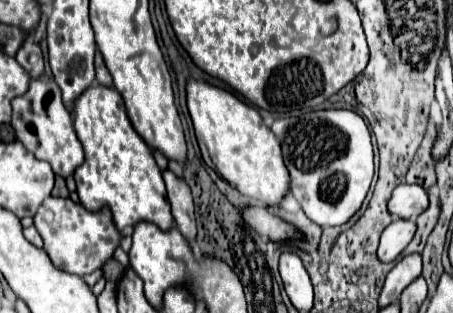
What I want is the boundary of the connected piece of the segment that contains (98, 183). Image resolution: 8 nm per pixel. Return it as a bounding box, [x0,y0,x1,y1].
[75,84,175,232]

